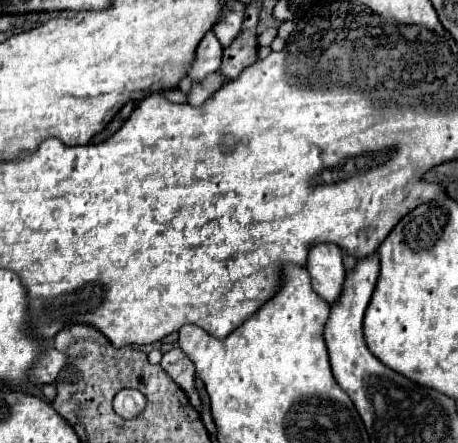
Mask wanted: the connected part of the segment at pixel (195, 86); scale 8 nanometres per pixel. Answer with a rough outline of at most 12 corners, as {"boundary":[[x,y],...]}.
{"boundary":[[220,71],[192,83],[188,103],[202,107],[226,83]]}

